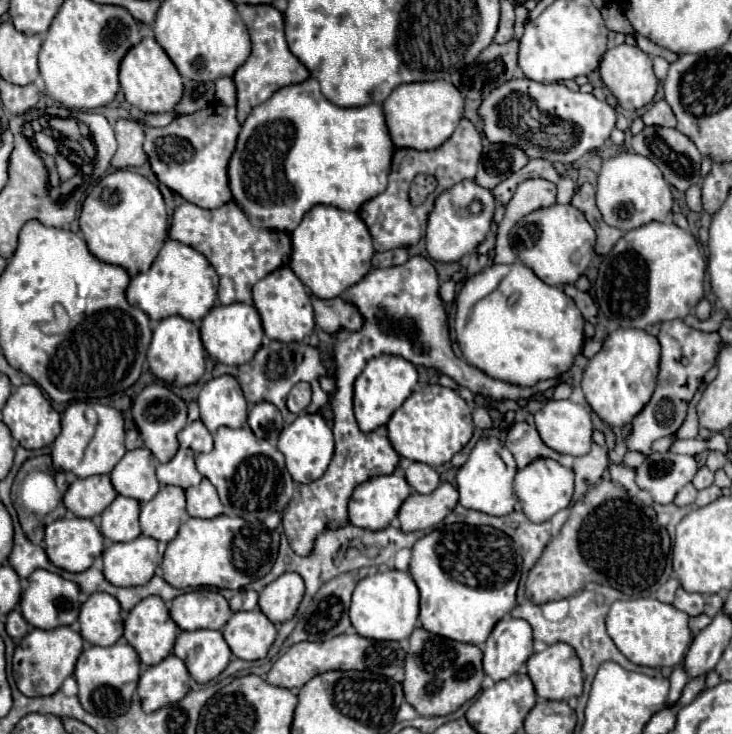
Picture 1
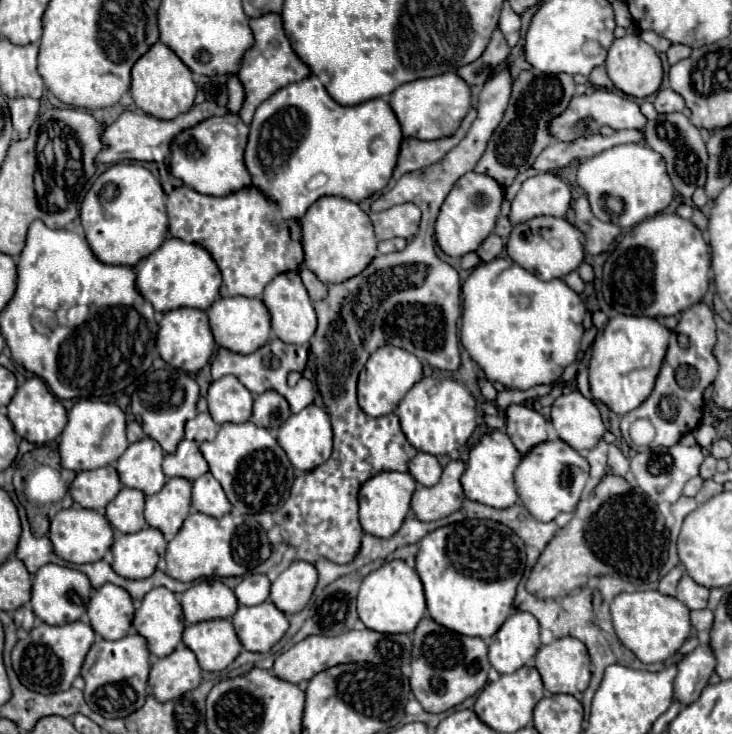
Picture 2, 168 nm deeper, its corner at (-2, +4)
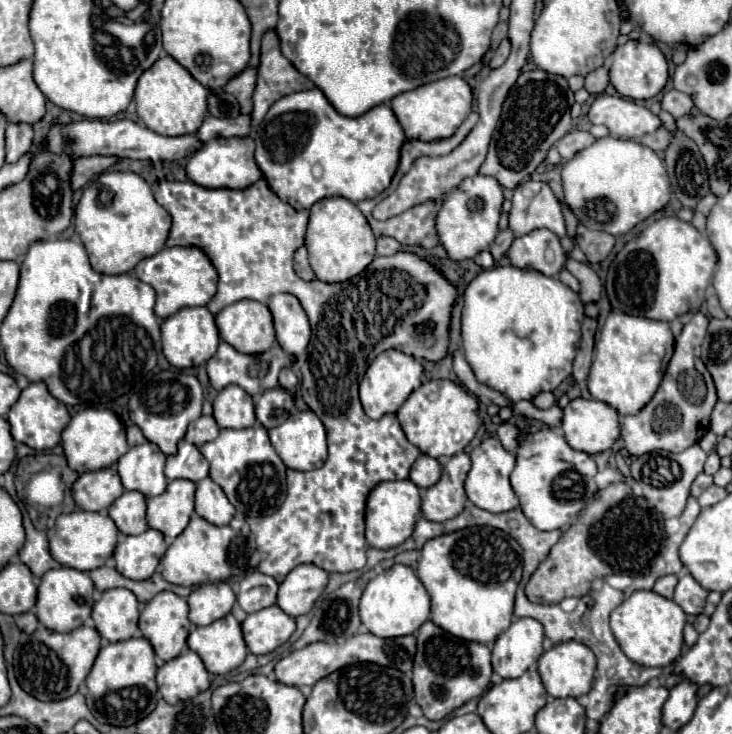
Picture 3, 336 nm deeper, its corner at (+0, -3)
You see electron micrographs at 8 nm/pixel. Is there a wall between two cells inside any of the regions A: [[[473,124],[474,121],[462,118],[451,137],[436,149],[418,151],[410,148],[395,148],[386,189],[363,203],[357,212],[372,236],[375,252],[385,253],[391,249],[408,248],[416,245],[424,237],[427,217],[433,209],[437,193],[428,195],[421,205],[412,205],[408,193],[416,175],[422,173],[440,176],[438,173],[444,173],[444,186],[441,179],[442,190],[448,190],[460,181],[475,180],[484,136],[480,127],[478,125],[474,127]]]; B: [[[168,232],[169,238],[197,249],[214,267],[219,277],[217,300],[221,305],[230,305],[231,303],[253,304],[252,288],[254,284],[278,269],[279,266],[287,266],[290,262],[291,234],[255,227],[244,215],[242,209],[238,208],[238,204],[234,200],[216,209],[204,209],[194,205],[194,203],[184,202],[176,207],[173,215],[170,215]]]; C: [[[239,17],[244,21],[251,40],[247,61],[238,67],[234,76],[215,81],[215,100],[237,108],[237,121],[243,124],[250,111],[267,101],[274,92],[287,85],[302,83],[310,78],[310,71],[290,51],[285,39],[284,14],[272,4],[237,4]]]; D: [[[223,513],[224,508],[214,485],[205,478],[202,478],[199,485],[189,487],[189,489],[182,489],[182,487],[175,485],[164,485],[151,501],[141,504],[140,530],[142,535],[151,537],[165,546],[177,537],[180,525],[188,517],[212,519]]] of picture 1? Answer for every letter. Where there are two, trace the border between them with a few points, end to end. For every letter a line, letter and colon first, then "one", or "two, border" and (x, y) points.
A: one
B: one
C: two, border (231, 77), (236, 93), (235, 105)
D: two, border (185, 489), (184, 499), (188, 516)

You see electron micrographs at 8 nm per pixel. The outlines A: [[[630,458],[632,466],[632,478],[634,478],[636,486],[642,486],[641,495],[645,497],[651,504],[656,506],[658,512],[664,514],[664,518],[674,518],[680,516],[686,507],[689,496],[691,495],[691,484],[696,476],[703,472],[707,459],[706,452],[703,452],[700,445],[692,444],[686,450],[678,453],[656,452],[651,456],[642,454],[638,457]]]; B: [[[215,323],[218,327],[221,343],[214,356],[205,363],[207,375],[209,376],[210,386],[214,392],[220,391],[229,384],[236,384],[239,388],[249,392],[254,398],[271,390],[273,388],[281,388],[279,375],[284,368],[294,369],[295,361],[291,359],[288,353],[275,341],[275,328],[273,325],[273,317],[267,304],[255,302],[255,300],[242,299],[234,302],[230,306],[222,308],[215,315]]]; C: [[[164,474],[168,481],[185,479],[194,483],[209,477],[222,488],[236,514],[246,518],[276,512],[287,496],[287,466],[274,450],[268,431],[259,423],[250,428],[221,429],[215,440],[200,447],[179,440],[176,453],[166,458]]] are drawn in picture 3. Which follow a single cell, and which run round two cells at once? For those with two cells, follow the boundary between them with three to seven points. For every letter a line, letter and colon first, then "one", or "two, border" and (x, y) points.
A: one
B: two, border (221, 341), (226, 341), (239, 351), (249, 354), (260, 353), (276, 342)
C: two, border (199, 447), (201, 455), (208, 464), (209, 476)

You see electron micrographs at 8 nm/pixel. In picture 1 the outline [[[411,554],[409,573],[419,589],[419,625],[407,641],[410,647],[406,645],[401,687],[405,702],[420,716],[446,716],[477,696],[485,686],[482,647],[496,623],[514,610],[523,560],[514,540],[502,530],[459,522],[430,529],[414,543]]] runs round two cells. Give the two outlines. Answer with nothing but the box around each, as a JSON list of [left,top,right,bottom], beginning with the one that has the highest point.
[[409,522,523,647],[401,625,486,717]]

